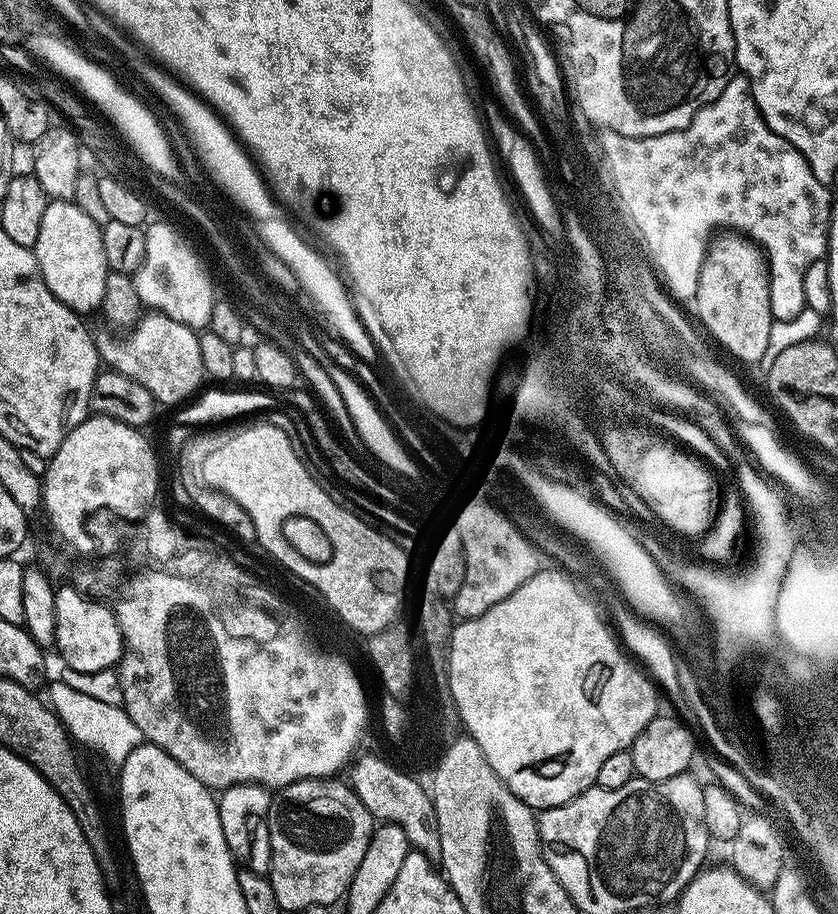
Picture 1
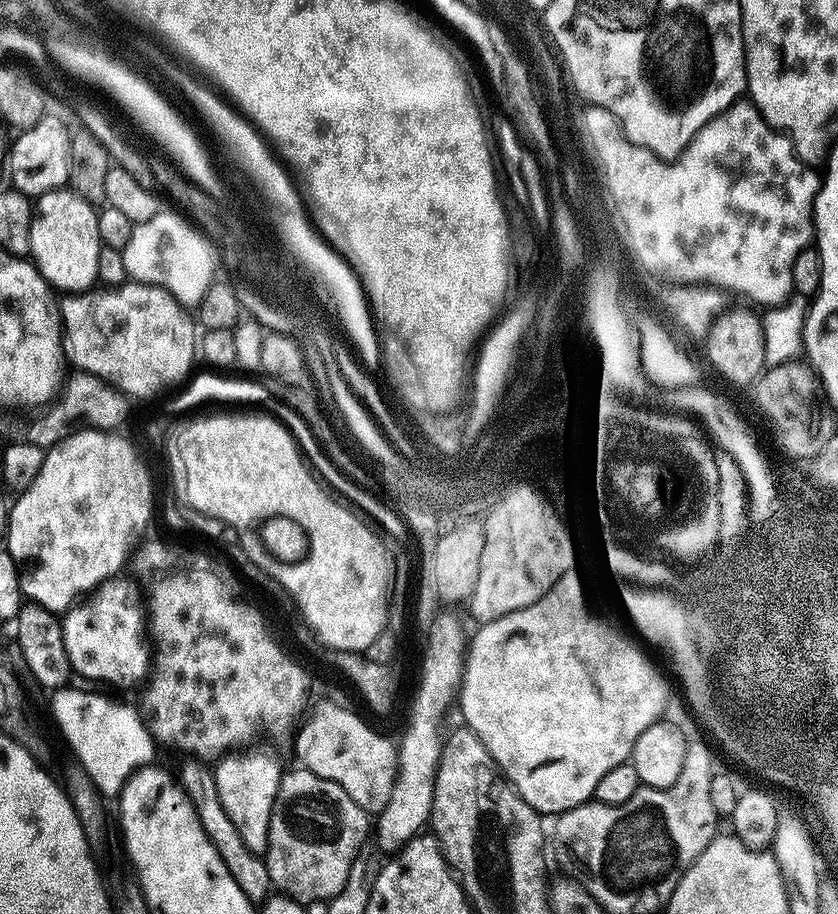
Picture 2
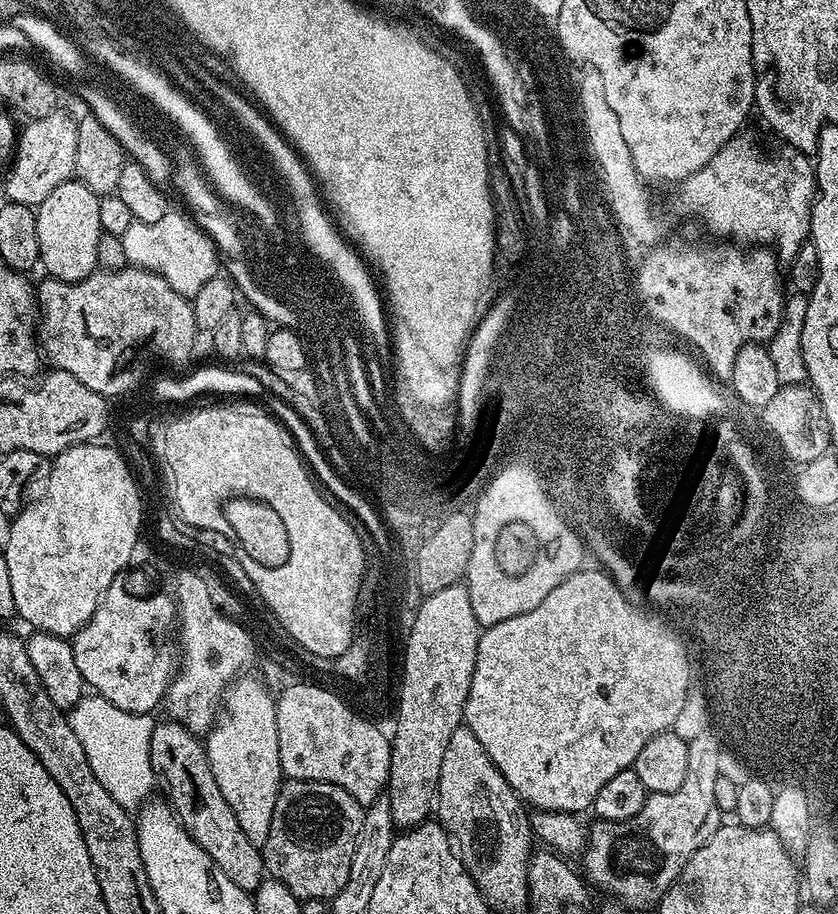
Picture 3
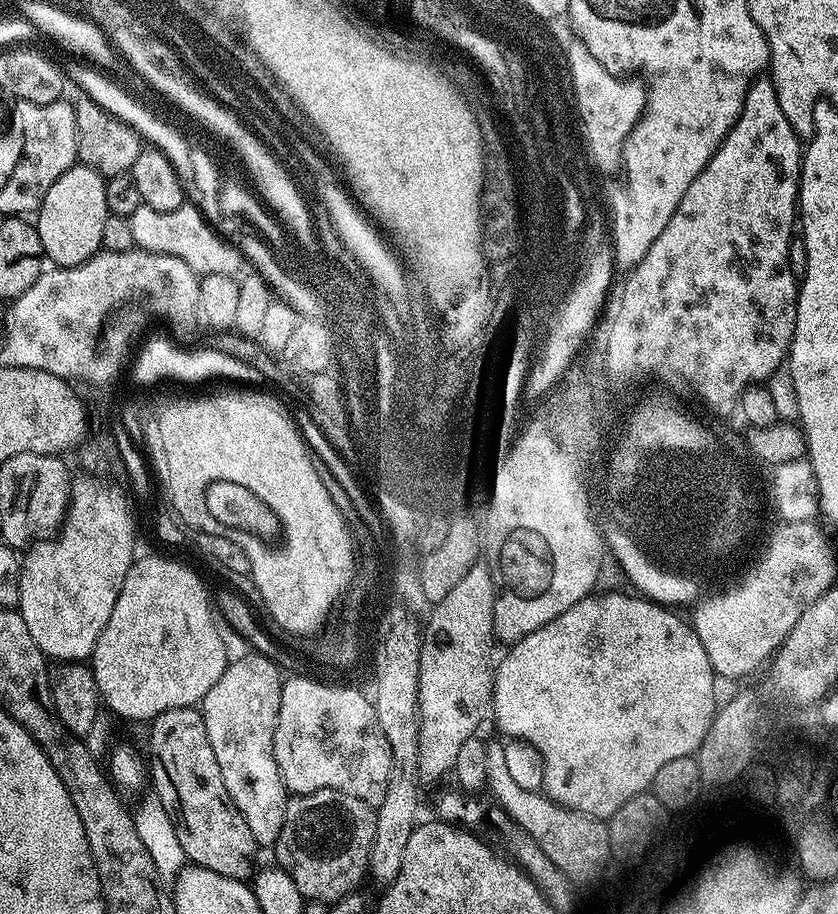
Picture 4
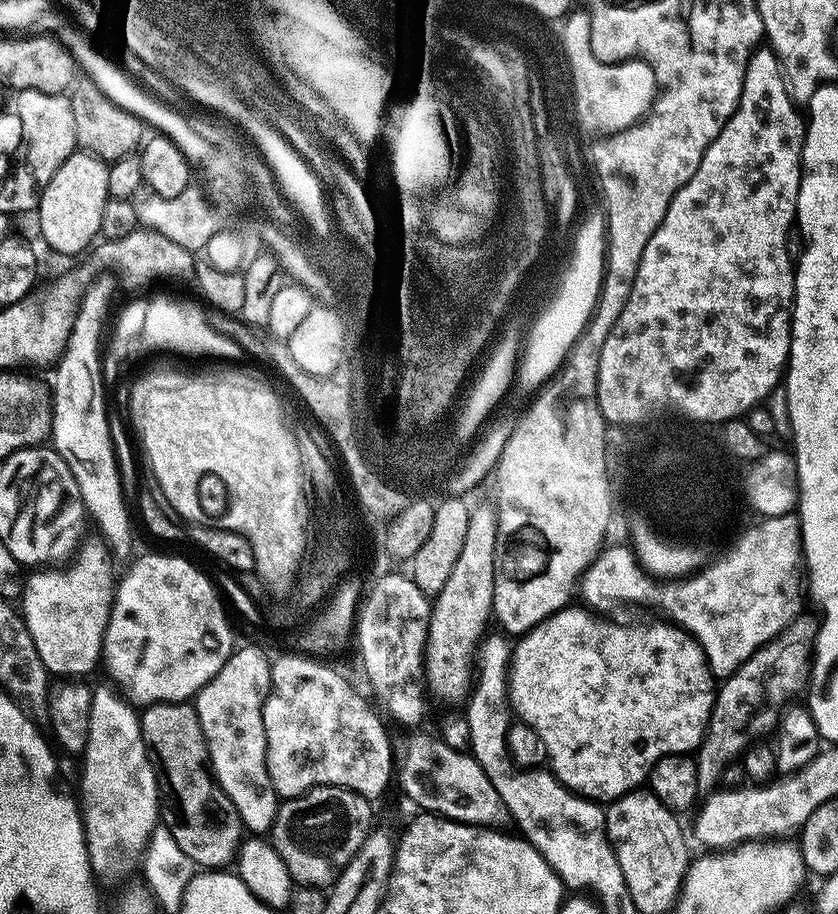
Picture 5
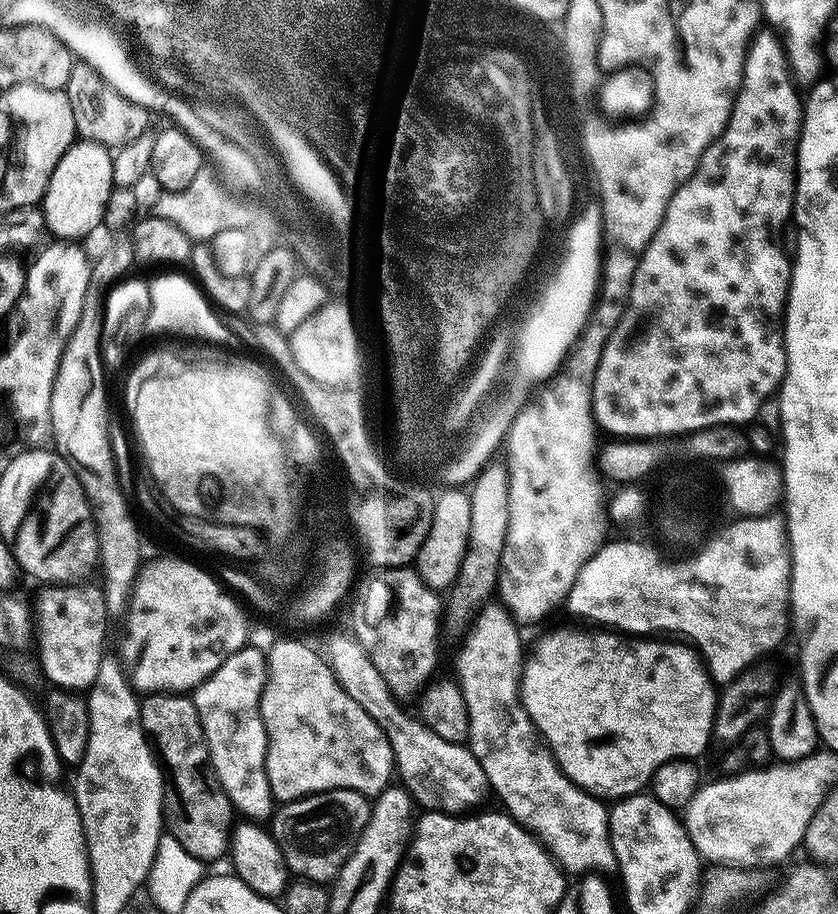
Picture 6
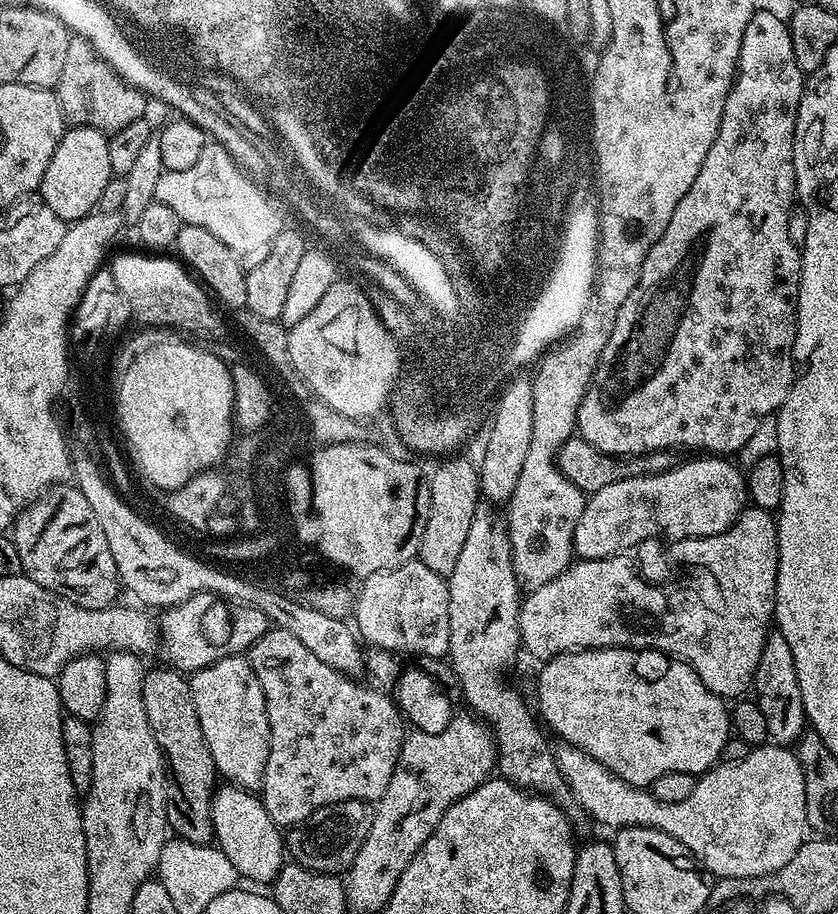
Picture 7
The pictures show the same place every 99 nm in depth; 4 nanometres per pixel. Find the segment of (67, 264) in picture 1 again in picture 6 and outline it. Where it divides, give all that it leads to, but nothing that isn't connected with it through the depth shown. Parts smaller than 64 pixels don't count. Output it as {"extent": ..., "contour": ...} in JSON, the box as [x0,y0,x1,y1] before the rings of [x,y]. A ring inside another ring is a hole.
{"extent":[42,139,114,242],"contour":[[[77,139],[75,144],[62,154],[62,162],[54,166],[54,174],[50,174],[48,189],[42,201],[44,218],[54,236],[61,241],[76,242],[87,232],[100,228],[107,200],[114,185],[112,182],[113,153],[89,140]]]}

